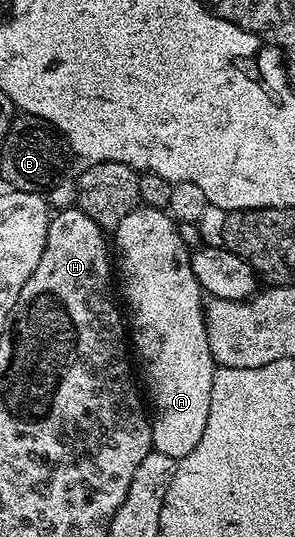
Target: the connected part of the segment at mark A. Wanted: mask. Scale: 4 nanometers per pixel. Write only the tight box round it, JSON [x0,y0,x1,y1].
[115,205,215,460]

